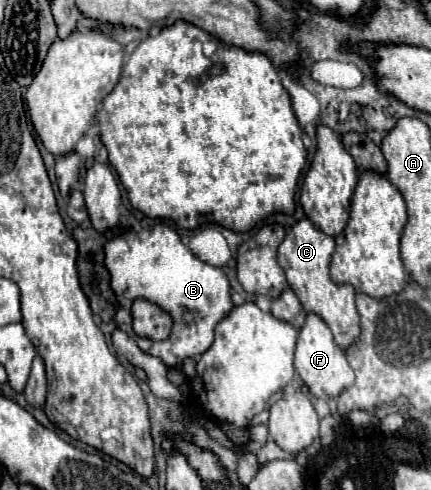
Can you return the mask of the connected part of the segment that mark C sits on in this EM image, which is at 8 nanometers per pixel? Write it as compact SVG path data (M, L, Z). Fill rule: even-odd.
M309 219L297 221L289 231L285 241L279 245L279 265L285 269L289 287L295 291L299 301L303 301L305 311L317 313L333 331L335 343L347 349L359 335L359 315L355 309L355 289L351 285L337 285L329 277L329 261L335 249L335 239L317 229Z

